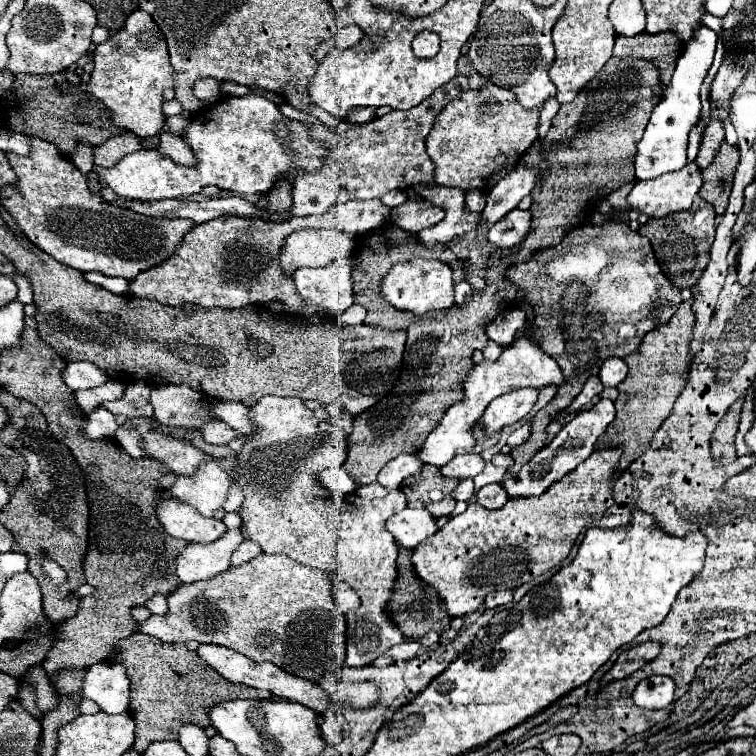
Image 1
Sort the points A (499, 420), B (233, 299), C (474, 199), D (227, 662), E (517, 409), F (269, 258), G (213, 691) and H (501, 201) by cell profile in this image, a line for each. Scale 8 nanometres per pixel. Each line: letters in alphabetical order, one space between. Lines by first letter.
A E
B F
C
D
G
H

